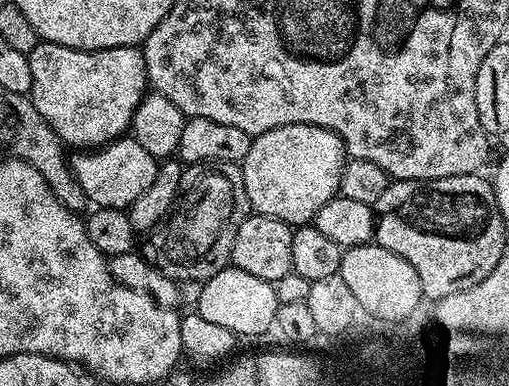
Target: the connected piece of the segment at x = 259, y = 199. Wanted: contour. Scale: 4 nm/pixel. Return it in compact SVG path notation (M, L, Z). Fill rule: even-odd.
M287 125L252 136L253 144L239 166L247 189L249 206L258 215L275 217L290 225L309 225L341 190L347 162L339 136L315 125Z

